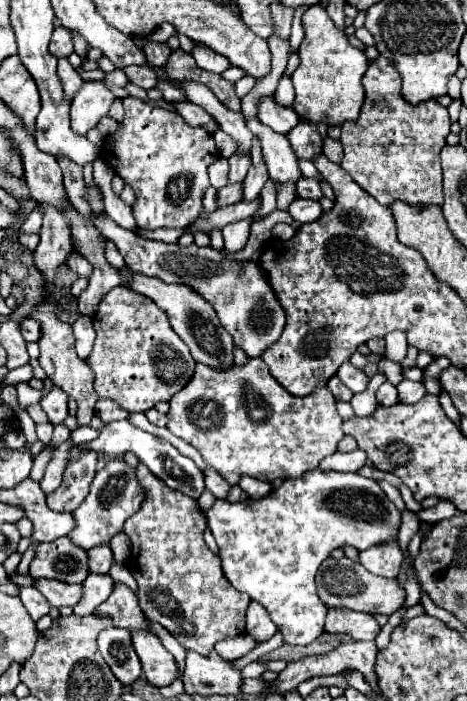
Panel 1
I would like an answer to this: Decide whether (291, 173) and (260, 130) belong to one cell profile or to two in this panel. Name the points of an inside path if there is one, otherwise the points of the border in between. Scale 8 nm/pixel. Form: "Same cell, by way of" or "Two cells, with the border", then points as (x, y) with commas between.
Same cell, by way of (281, 151)

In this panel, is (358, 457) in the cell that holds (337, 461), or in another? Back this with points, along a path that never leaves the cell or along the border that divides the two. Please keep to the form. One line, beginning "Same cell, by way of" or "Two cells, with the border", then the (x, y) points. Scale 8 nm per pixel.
Same cell, by way of (348, 459)

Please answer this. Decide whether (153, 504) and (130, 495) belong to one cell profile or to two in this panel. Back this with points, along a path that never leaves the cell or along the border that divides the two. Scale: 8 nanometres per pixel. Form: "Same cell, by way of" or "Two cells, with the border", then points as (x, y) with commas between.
Two cells, with the border (131, 517), (138, 511), (139, 506), (143, 503), (143, 498), (145, 498), (145, 493), (142, 488), (139, 488), (136, 477)

